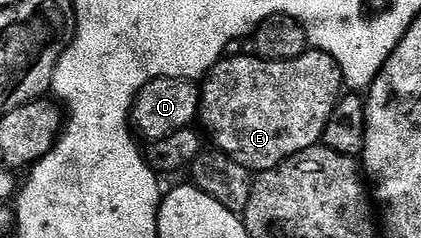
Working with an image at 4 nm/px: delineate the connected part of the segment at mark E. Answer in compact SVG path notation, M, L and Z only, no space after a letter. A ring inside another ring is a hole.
M316 49L306 50L297 59L286 60L262 59L253 53L232 55L216 63L200 84L199 123L202 123L204 134L213 138L212 146L254 173L275 169L275 165L295 157L295 153L318 146L327 121L343 94L341 66L327 53Z

